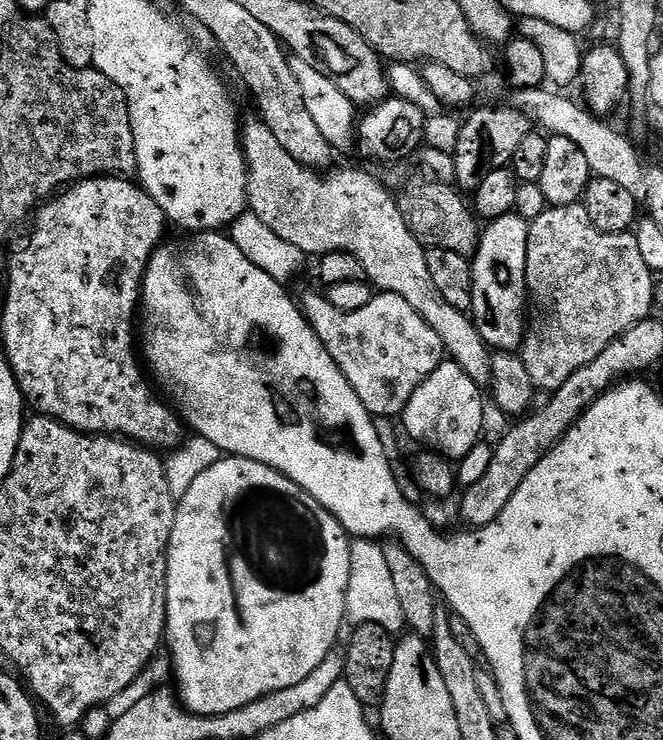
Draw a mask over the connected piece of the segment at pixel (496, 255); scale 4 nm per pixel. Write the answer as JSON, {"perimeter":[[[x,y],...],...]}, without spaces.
{"perimeter":[[[513,214],[491,221],[483,229],[479,249],[472,260],[472,279],[474,281],[474,304],[484,308],[484,321],[478,327],[484,340],[492,350],[516,350],[522,340],[512,336],[512,312],[529,311],[530,268],[530,224],[523,216]]]}

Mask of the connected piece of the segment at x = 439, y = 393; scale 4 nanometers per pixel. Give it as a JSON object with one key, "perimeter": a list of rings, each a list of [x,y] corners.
{"perimeter":[[[446,360],[415,391],[414,398],[400,416],[400,422],[403,422],[412,439],[425,441],[429,449],[447,459],[456,461],[465,457],[458,464],[458,480],[465,489],[482,482],[482,478],[490,470],[494,451],[491,443],[476,445],[484,426],[484,398],[480,388],[481,385],[458,367],[455,361]]]}

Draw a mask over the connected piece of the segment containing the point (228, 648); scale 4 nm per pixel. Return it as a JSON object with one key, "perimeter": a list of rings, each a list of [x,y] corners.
{"perimeter":[[[229,455],[227,458],[221,458],[216,465],[210,466],[205,473],[200,474],[194,480],[193,486],[189,488],[188,492],[179,501],[176,510],[176,528],[172,532],[172,545],[168,548],[168,627],[166,629],[166,648],[172,658],[175,683],[180,683],[178,695],[184,706],[189,708],[196,716],[225,716],[234,710],[242,710],[246,706],[250,706],[250,702],[258,702],[258,698],[262,698],[266,694],[274,694],[278,690],[286,690],[286,686],[294,686],[296,683],[310,678],[310,674],[314,674],[314,670],[318,670],[318,666],[322,666],[324,659],[337,647],[336,639],[340,636],[340,627],[346,624],[346,617],[348,615],[348,587],[351,582],[352,540],[347,530],[341,526],[334,514],[330,514],[330,510],[323,508],[312,495],[306,490],[302,490],[302,486],[298,486],[289,476],[282,475],[278,470],[274,470],[262,462],[254,462],[241,456]]]}

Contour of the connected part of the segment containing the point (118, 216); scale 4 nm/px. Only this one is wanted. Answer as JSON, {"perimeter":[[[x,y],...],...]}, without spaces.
{"perimeter":[[[101,176],[90,180],[81,180],[71,185],[63,194],[47,201],[39,209],[40,252],[32,252],[28,256],[28,280],[9,279],[6,296],[8,309],[4,312],[5,340],[2,346],[8,354],[8,362],[12,365],[12,371],[19,377],[20,388],[24,391],[27,403],[31,407],[33,404],[36,410],[39,410],[43,415],[53,416],[55,420],[60,420],[71,428],[77,428],[80,432],[111,434],[117,438],[127,438],[153,450],[161,450],[160,448],[175,450],[186,440],[186,435],[184,435],[186,425],[167,403],[164,405],[156,397],[157,389],[150,383],[149,377],[142,367],[141,357],[138,355],[138,309],[142,304],[144,276],[148,273],[148,264],[152,261],[153,252],[161,247],[162,241],[165,239],[163,236],[166,217],[162,206],[158,206],[158,202],[154,200],[152,195],[139,183],[131,184],[130,181],[131,179],[118,176]]]}

